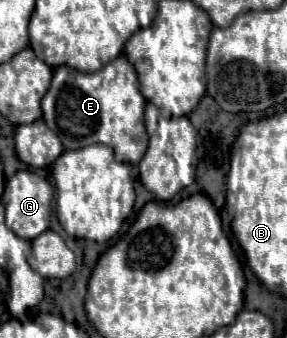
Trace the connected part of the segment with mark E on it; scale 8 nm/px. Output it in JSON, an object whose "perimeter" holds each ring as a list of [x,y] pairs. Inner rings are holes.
{"perimeter":[[[120,55],[98,73],[76,73],[70,67],[56,67],[52,85],[42,99],[42,117],[46,125],[62,139],[64,149],[82,149],[86,145],[108,145],[114,149],[118,163],[138,165],[148,141],[144,129],[144,105],[138,75],[130,61]]]}

